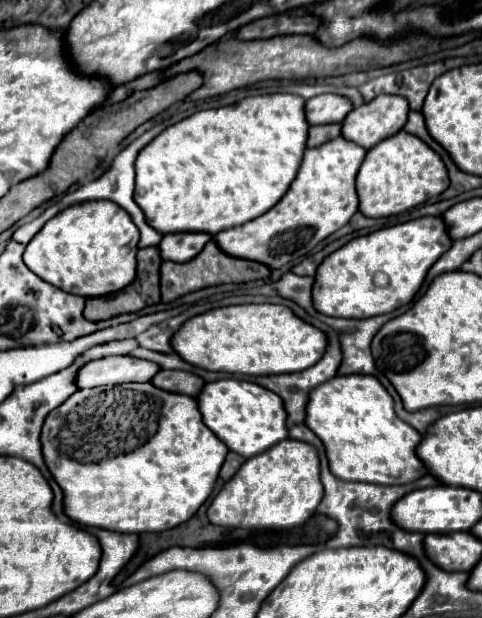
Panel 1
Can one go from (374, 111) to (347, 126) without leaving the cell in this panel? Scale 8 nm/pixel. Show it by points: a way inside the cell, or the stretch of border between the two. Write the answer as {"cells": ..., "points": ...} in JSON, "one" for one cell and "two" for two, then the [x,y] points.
{"cells":"one","points":[[362,125]]}

